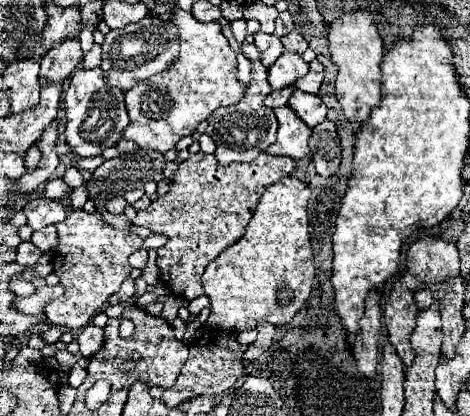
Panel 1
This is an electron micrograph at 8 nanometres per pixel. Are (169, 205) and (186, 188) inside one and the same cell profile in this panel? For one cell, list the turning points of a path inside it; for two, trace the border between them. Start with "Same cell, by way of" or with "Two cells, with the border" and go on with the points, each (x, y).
Same cell, by way of (174, 195)

